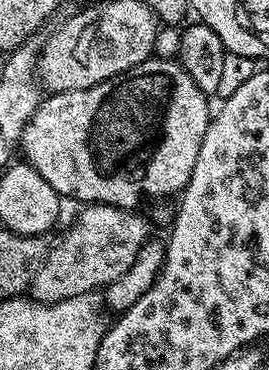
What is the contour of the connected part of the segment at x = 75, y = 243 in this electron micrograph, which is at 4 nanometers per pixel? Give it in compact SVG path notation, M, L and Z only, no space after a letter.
M87 203L83 208L86 209L75 218L62 241L51 247L48 258L44 258L40 270L34 275L29 295L42 304L64 302L76 294L105 289L106 285L116 282L132 262L136 262L136 254L140 254L151 235L151 221L137 216L137 211L111 204Z

